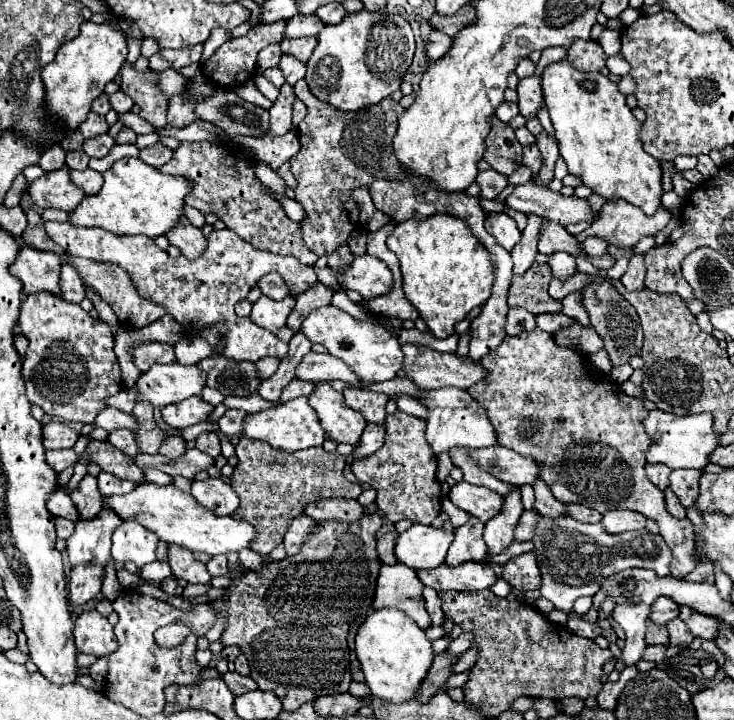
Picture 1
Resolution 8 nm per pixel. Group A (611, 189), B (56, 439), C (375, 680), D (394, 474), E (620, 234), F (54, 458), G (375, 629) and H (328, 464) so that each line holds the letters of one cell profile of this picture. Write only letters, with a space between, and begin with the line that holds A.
A
B
C G
D
E
F
H

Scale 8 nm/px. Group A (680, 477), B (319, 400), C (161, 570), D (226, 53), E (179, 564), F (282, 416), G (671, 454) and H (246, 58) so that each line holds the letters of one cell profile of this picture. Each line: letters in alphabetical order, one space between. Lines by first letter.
A
B
C
D H
E
F
G

